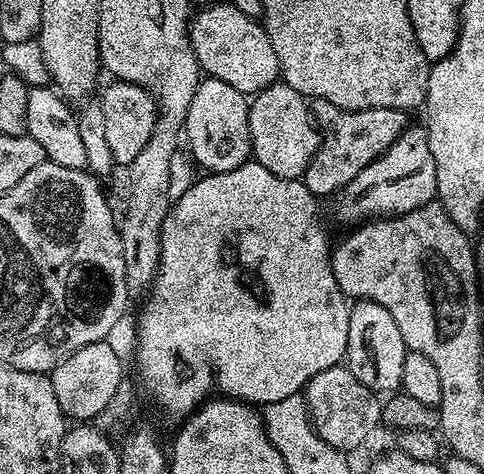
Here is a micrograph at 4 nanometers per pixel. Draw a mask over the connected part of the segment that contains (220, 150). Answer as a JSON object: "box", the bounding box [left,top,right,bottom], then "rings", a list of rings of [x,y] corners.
{"box":[185,76,251,173],"rings":[[[204,76],[193,95],[193,103],[189,103],[185,145],[194,164],[207,173],[228,173],[244,165],[251,157],[248,94],[229,87],[229,83],[221,83],[221,79]]]}

